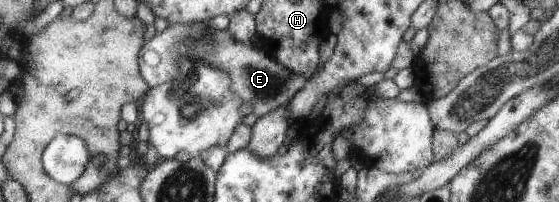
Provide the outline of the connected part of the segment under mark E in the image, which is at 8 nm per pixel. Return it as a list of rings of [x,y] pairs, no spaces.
[[[207,22],[167,25],[162,33],[154,34],[149,41],[141,45],[141,56],[146,50],[151,49],[159,57],[159,62],[155,66],[145,64],[140,58],[140,73],[150,88],[170,82],[179,73],[176,59],[180,55],[188,55],[187,58],[226,71],[230,75],[230,90],[234,96],[242,102],[250,103],[253,107],[252,112],[257,117],[281,104],[287,104],[293,94],[303,87],[304,77],[283,67],[271,53],[263,52],[260,47],[257,49],[253,44],[238,44],[226,29],[222,31],[207,29]]]

